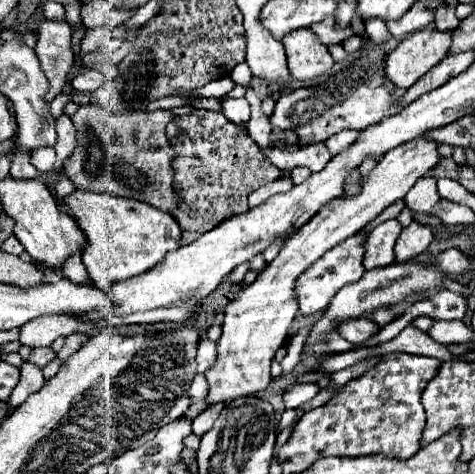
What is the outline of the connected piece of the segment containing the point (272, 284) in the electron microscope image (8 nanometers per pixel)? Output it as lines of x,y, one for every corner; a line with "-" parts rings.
416,137
400,147
388,151
378,165
372,169
370,177
364,179
364,189
356,197
340,197
326,205
310,223
306,223
298,233
294,233
288,243
280,249
276,259
268,265
266,271
258,275
258,279
242,287
236,297
226,305
226,319
222,327
222,337
218,339
218,361
206,371
206,379
210,385
208,403
232,401
238,397
254,395
266,389
272,381
270,363
274,353
284,345
286,335
290,331
290,323
298,313
296,307
296,279
326,251
336,247
340,241
348,239
370,221
374,221
388,205
402,199
410,187
424,177
430,169
434,169
440,161
438,145
434,139

